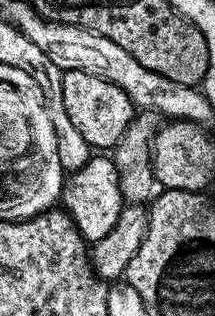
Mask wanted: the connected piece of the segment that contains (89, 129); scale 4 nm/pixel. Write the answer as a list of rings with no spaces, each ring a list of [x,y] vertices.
[[[63,71],[62,80],[62,100],[65,109],[77,127],[82,138],[86,139],[88,146],[94,150],[112,150],[121,140],[125,133],[126,126],[129,125],[136,115],[135,104],[129,96],[114,86],[108,80],[98,78],[96,75],[88,75],[85,71]]]

